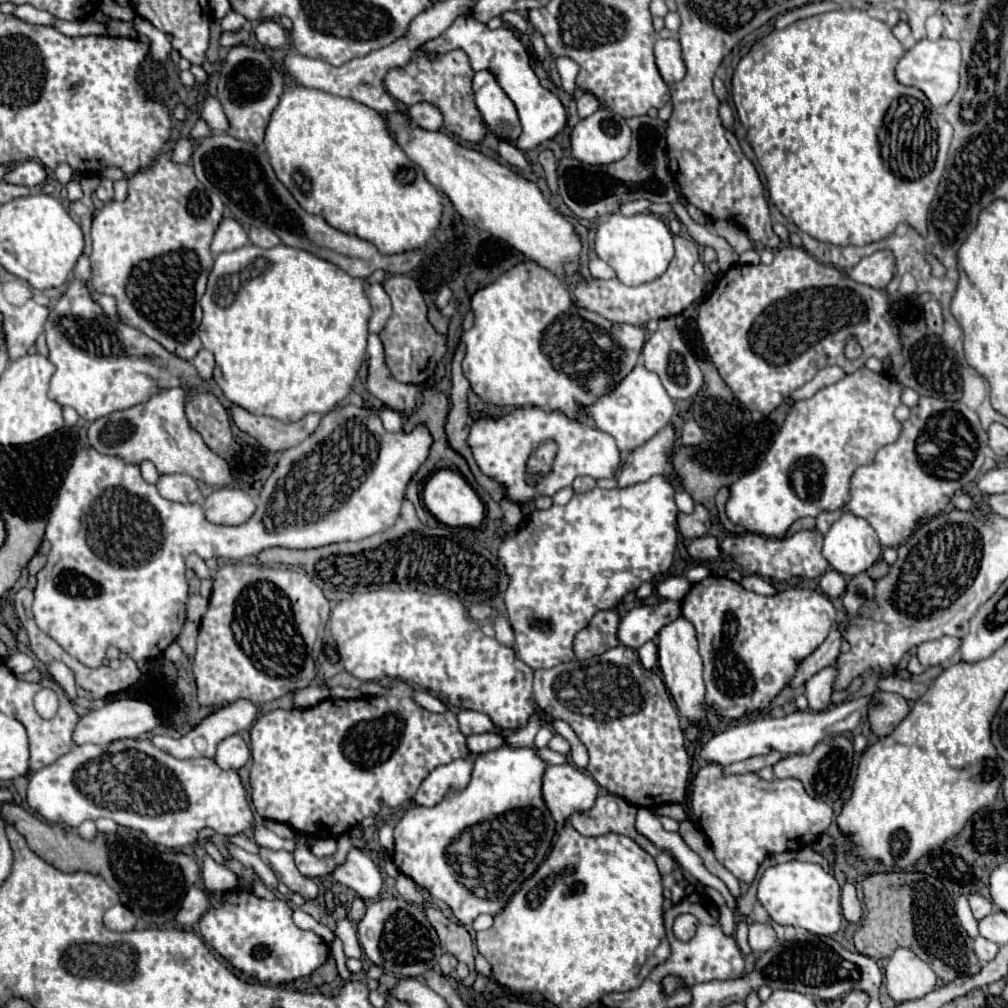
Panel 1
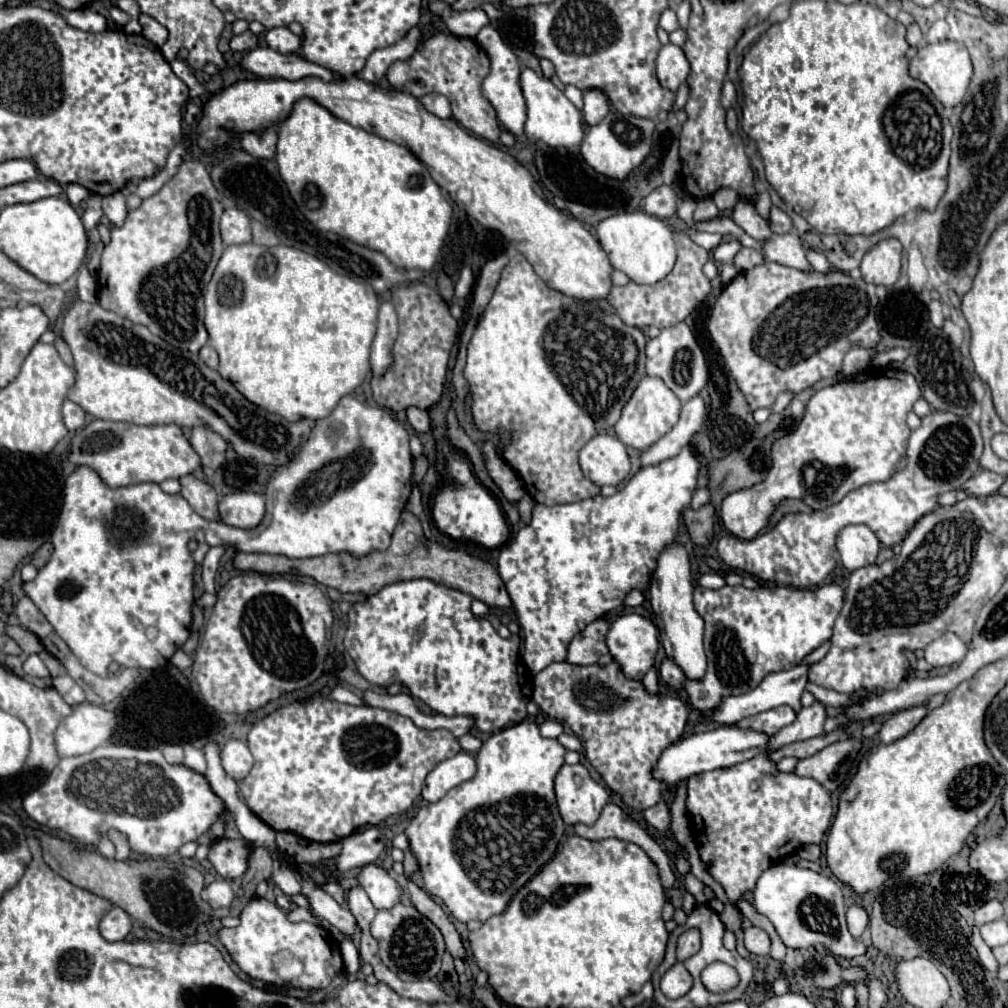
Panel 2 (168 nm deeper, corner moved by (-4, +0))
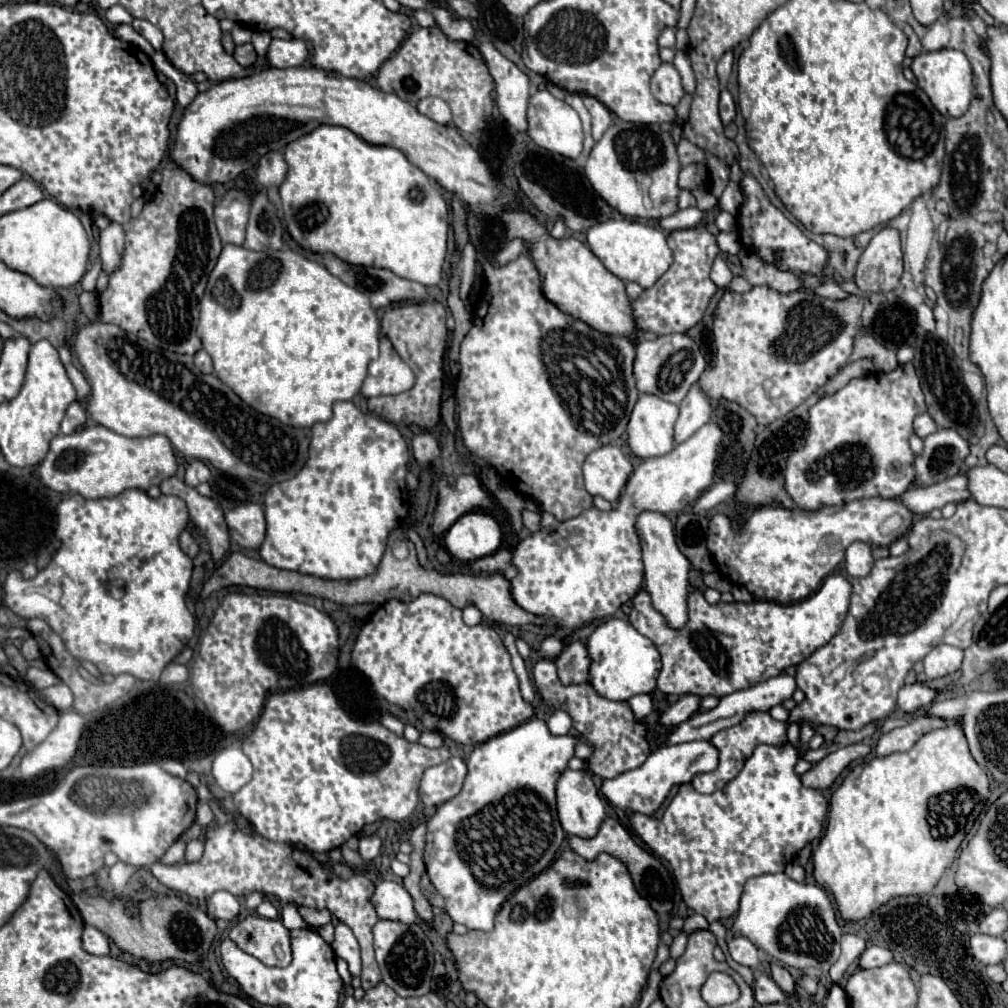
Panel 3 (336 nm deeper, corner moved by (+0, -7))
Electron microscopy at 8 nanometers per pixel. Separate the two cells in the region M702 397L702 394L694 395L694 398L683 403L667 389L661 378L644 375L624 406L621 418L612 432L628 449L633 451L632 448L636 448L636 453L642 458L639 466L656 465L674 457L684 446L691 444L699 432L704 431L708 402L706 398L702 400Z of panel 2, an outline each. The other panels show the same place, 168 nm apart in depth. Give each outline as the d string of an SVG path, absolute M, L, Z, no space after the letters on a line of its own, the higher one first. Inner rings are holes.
M644 375L636 389L634 389L630 400L624 406L621 418L613 427L612 432L628 449L633 451L632 448L636 448L636 453L640 454L643 450L647 450L656 444L677 424L682 403L681 400L675 397L674 393L667 389L661 378Z
M702 394L694 395L694 398L682 403L677 424L651 448L639 454L639 457L642 458L639 466L656 465L667 458L674 457L684 446L691 444L699 432L704 431L708 402L706 398L702 400L702 397Z

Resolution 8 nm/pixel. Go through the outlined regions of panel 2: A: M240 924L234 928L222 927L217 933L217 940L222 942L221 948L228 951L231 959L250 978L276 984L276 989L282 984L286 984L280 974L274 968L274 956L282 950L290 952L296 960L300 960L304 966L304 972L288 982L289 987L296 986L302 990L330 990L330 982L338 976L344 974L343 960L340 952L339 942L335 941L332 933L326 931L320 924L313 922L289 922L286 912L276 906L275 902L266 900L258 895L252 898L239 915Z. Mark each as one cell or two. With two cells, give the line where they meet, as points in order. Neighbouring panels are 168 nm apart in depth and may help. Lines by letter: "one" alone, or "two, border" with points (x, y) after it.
A: one

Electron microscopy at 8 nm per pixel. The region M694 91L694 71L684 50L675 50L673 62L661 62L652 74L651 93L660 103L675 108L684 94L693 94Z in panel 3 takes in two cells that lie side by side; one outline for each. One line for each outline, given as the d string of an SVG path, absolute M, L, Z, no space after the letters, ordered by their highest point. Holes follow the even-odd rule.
M675 50L673 65L678 70L685 94L693 94L695 91L695 76L687 52Z
M661 62L656 72L652 74L651 93L660 103L674 108L678 105L685 92L673 62Z

